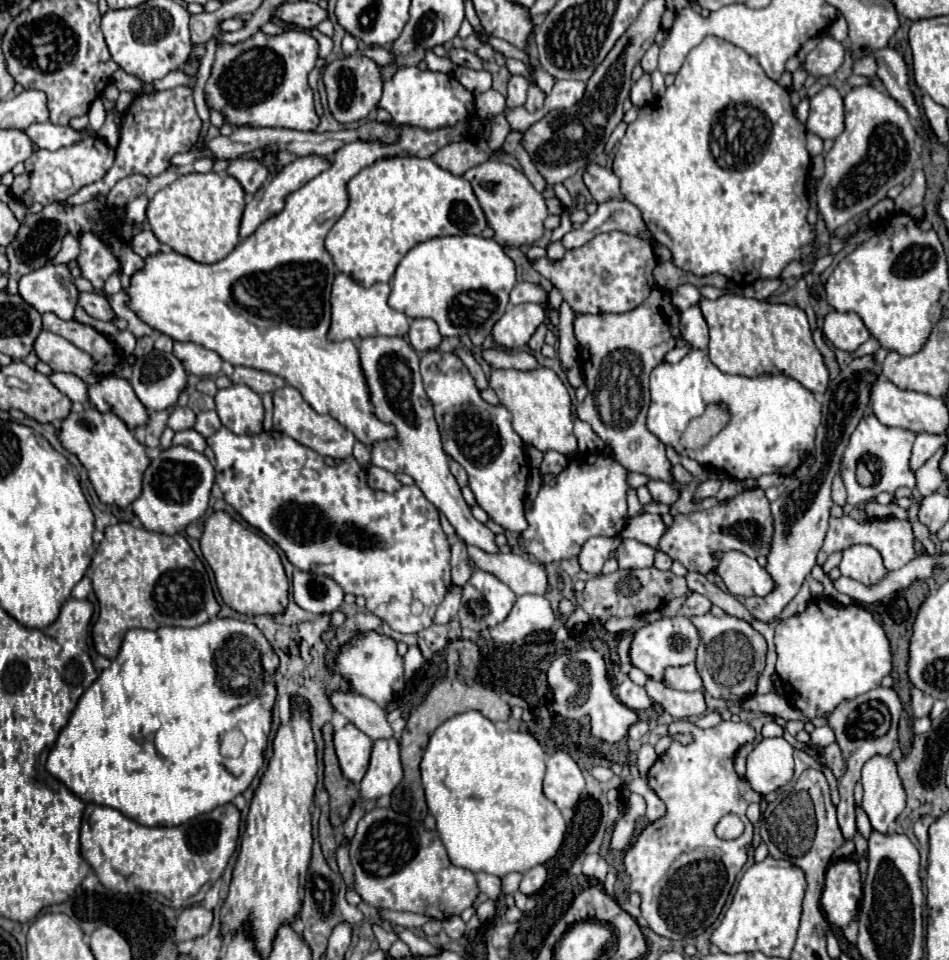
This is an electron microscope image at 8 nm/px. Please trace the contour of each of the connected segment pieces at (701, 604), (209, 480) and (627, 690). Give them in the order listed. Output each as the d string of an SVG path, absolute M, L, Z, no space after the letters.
M692 592L692 594L684 600L684 604L682 604L682 608L680 608L680 614L686 616L686 618L692 618L692 616L698 616L698 614L706 614L706 612L710 610L710 606L712 606L712 604L710 604L710 600L708 600L706 596Z
M170 446L160 452L144 474L144 486L140 498L132 504L134 514L140 518L146 530L174 534L204 516L214 484L214 468L210 460L192 448Z
M624 680L622 684L618 684L616 696L622 704L626 704L632 710L646 710L652 706L652 700L646 694L646 688L634 684L632 680Z

